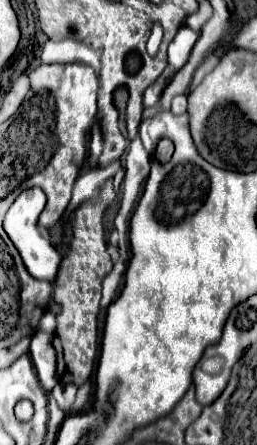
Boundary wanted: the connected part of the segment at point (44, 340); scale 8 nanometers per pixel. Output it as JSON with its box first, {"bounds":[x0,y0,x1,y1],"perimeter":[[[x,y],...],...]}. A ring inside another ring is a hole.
{"bounds":[31,331,57,393],"perimeter":[[[37,331],[33,335],[33,341],[31,341],[31,359],[33,359],[33,365],[39,373],[39,381],[43,385],[43,389],[49,393],[55,385],[57,385],[57,379],[55,379],[55,373],[57,373],[57,353],[55,353],[55,347],[51,343],[53,335],[49,333],[41,333]]]}

